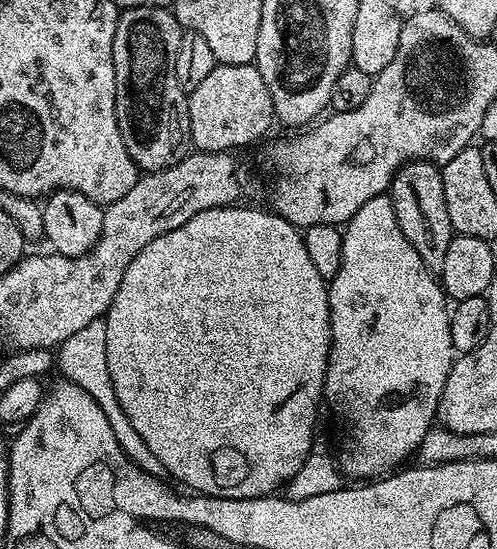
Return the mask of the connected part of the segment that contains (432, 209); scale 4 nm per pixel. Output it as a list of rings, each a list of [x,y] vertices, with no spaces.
[[[405,162],[390,181],[388,197],[396,212],[396,224],[408,239],[408,244],[416,248],[420,260],[429,270],[440,272],[444,259],[448,256],[448,244],[452,244],[455,232],[452,220],[448,220],[448,204],[444,204],[444,180],[442,171],[432,162]]]

